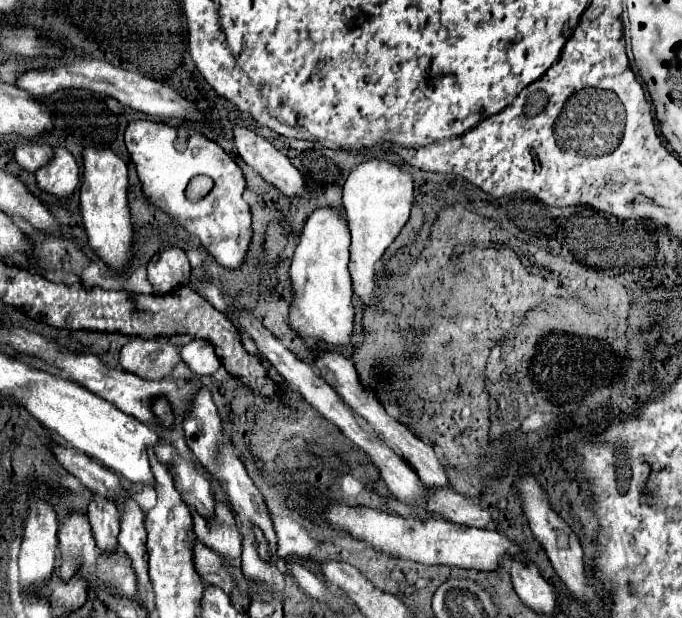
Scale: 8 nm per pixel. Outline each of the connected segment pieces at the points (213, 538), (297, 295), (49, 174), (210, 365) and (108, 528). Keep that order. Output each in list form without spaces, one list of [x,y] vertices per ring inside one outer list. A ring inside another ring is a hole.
[[[216,506],[216,522],[204,522],[196,510],[192,510],[192,518],[194,534],[204,546],[222,558],[240,558],[242,538],[236,528],[236,518],[232,518],[232,510],[228,510],[228,506]]]
[[[318,208],[304,224],[300,242],[290,264],[292,300],[288,324],[306,342],[308,350],[316,350],[320,342],[326,346],[346,346],[354,330],[352,280],[348,272],[350,232],[342,216],[332,208]]]
[[[66,148],[54,150],[54,160],[36,172],[36,182],[42,192],[48,192],[68,202],[80,182],[80,170],[74,156]]]
[[[194,338],[180,346],[180,358],[196,376],[212,376],[222,366],[220,358],[214,352],[214,346],[210,346],[208,340],[200,338]]]
[[[96,498],[88,504],[88,520],[96,538],[96,544],[100,550],[112,552],[118,546],[118,532],[120,532],[120,516],[116,502],[108,502],[108,498],[102,500],[102,508],[98,506]]]

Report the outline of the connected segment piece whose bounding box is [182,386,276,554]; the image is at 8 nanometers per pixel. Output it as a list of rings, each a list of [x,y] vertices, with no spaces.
[[[204,386],[204,390],[200,390],[200,394],[196,394],[196,400],[200,400],[200,408],[194,406],[192,414],[188,414],[188,418],[182,420],[188,448],[196,454],[198,462],[212,474],[212,478],[222,486],[222,490],[226,492],[226,496],[232,504],[232,510],[236,510],[236,516],[240,518],[240,522],[256,522],[256,526],[260,526],[260,530],[264,530],[264,538],[268,538],[268,542],[272,542],[272,554],[276,554],[276,534],[274,534],[274,526],[272,526],[272,518],[268,514],[266,502],[264,502],[260,490],[256,488],[256,484],[250,480],[244,464],[234,454],[230,438],[224,434],[222,420],[212,402],[208,386]]]

